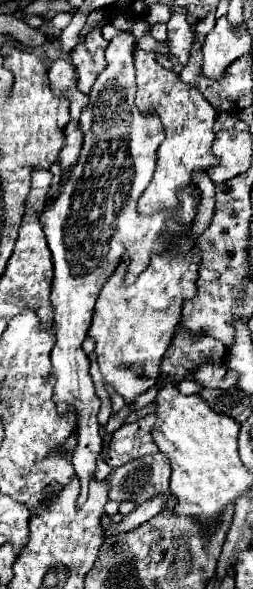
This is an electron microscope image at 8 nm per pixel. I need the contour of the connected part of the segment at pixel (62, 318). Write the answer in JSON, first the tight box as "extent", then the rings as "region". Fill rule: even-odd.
{"extent":[40,32,164,506],"region":[[[130,32],[118,34],[106,48],[108,66],[94,82],[90,104],[80,118],[80,128],[84,132],[80,160],[62,180],[58,198],[40,216],[54,262],[54,284],[50,296],[56,336],[56,344],[52,348],[52,374],[56,376],[54,398],[58,402],[60,416],[74,412],[78,420],[78,442],[72,454],[72,464],[80,480],[78,506],[82,506],[88,498],[88,482],[96,474],[96,460],[102,450],[96,420],[100,398],[96,396],[88,374],[90,360],[82,350],[88,326],[92,324],[90,318],[94,314],[94,304],[104,282],[112,276],[124,256],[130,258],[128,284],[132,284],[150,264],[150,256],[162,250],[158,236],[164,228],[164,214],[156,214],[152,218],[140,216],[136,202],[152,180],[156,150],[164,140],[164,130],[158,116],[144,116],[134,104],[136,82],[132,50],[134,36]]]}

